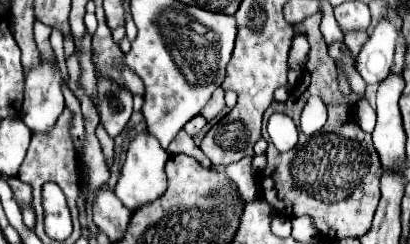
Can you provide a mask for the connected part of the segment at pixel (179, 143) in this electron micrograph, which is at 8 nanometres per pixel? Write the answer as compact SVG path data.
M181 130L181 133L178 133L176 138L169 145L169 149L167 149L167 153L169 155L175 155L175 153L187 153L187 155L191 155L191 157L195 157L203 167L211 167L211 161L203 155L203 151L193 143L193 139L184 131Z

